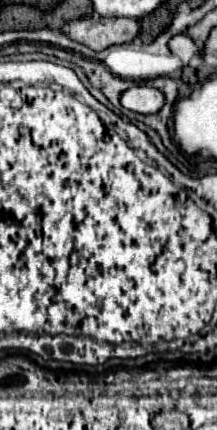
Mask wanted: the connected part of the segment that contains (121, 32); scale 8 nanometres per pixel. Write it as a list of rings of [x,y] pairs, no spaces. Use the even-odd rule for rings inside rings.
[[[84,17],[68,23],[70,39],[90,47],[92,51],[104,51],[112,45],[132,43],[140,33],[140,23],[136,19],[108,19],[108,17]]]

